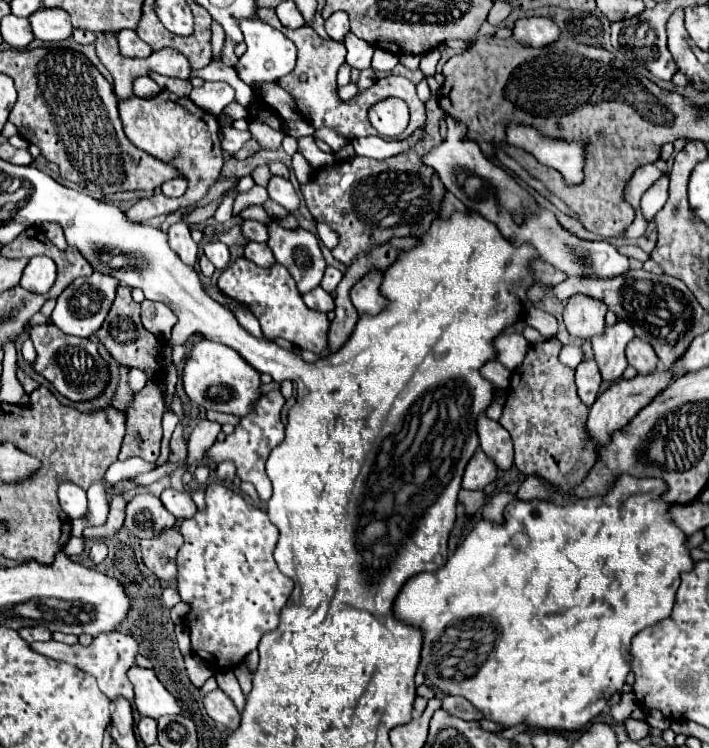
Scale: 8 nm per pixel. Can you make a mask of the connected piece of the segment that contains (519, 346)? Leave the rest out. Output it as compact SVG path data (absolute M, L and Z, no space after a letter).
M499 334L493 342L497 360L509 370L515 370L515 366L523 362L525 352L529 348L529 342L521 334Z

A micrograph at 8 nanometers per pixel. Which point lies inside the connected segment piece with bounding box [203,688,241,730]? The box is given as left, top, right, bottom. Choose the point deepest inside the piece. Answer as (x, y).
(219, 707)

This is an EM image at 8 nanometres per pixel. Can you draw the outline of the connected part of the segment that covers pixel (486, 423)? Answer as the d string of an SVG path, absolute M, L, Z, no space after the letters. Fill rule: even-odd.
M481 414L477 418L477 434L481 450L497 464L497 468L509 470L513 464L513 444L509 432L499 422Z

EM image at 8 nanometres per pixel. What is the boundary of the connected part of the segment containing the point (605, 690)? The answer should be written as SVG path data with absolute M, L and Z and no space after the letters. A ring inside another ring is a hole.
M619 476L615 488L609 490L603 498L587 498L579 500L575 504L555 506L551 502L511 502L505 508L505 522L493 524L489 520L479 520L469 534L465 536L463 544L455 550L455 554L447 560L445 566L441 566L435 572L421 572L407 580L407 584L401 588L399 596L393 604L393 614L399 622L415 626L423 632L423 650L421 656L425 662L425 678L441 690L443 694L451 696L463 696L467 698L483 716L485 720L491 720L499 724L503 730L525 724L527 728L537 728L543 732L573 732L585 728L595 716L599 716L607 704L609 698L619 692L625 684L627 674L631 672L631 638L641 632L647 626L655 626L661 620L669 618L675 600L675 590L679 584L679 572L687 572L693 568L693 560L689 556L689 550L685 548L685 534L669 520L667 510L669 504L659 502L659 494L665 490L663 482L653 478L631 478L631 476ZM515 532L527 532L531 538L531 546L527 550L519 550L511 544L511 536Z

